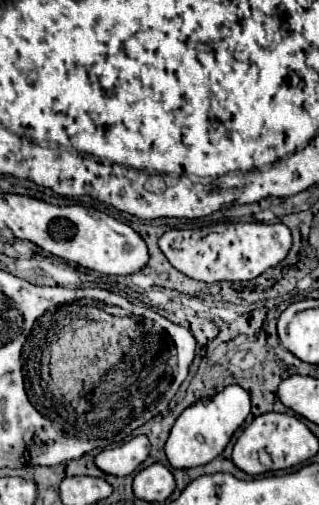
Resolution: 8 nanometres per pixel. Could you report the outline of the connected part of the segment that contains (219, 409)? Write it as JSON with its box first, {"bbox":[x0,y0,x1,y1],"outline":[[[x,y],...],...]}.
{"bbox":[166,386,250,468],"outline":[[[226,386],[222,392],[218,392],[212,400],[208,402],[196,402],[194,406],[186,408],[166,442],[166,456],[172,468],[194,468],[194,466],[204,466],[218,458],[226,444],[230,442],[232,434],[242,426],[242,422],[250,414],[250,396],[244,388],[240,386]]]}

